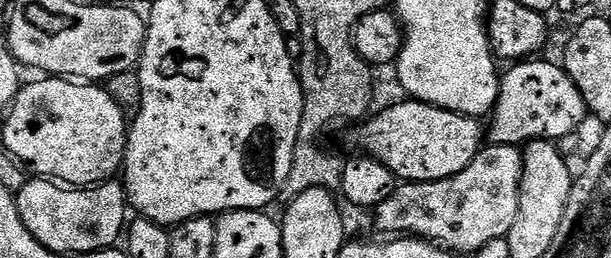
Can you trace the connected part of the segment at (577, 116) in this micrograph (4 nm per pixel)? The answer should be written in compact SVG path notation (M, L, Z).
M525 59L513 64L512 69L500 78L500 94L496 100L494 116L491 118L492 129L487 130L486 137L491 145L514 145L521 146L529 141L550 141L560 143L563 137L568 137L580 124L584 117L589 116L586 103L578 91L578 87L570 79L570 75L564 72L559 64L551 65L541 59Z

